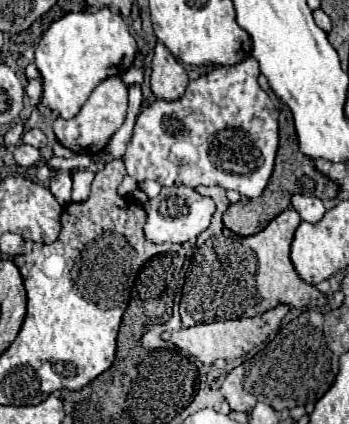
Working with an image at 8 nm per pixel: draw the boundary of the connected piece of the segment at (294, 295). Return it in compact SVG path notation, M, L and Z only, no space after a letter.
M196 188L198 192L214 198L216 212L212 224L198 236L190 266L186 270L186 284L182 288L180 316L182 326L206 324L216 320L232 320L244 316L258 316L278 304L294 308L320 308L326 304L326 296L312 284L306 284L290 260L290 246L294 232L302 218L294 208L276 216L262 232L254 236L238 236L222 224L222 214L228 208L224 188Z

